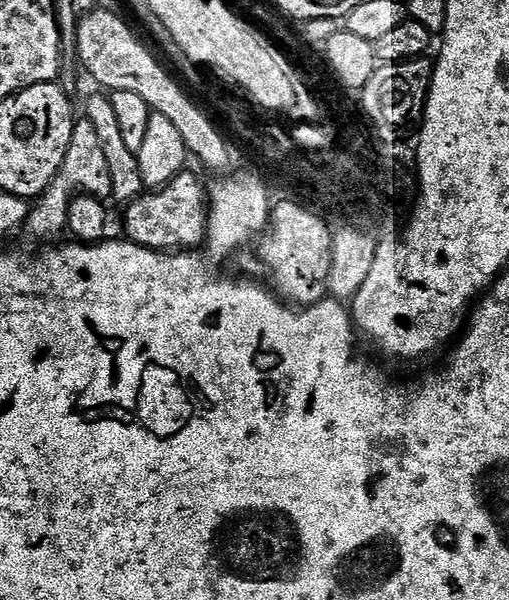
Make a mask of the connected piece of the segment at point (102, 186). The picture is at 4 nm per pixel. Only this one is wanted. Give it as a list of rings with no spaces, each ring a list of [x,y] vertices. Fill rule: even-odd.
[[[84,116],[74,121],[71,144],[67,144],[67,156],[61,165],[60,175],[41,195],[37,204],[41,206],[34,205],[30,209],[27,230],[37,238],[57,238],[61,233],[64,235],[69,225],[69,206],[78,196],[102,200],[112,199],[113,196],[111,168],[107,165],[107,155],[103,152],[99,135],[96,134],[91,120],[87,120]]]

